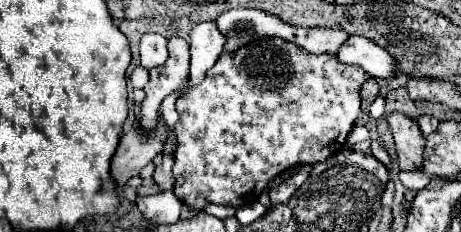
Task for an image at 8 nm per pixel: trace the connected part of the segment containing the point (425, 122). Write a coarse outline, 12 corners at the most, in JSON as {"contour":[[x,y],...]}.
{"contour":[[431,116],[415,118],[423,134],[433,132],[439,126],[439,120]]}

